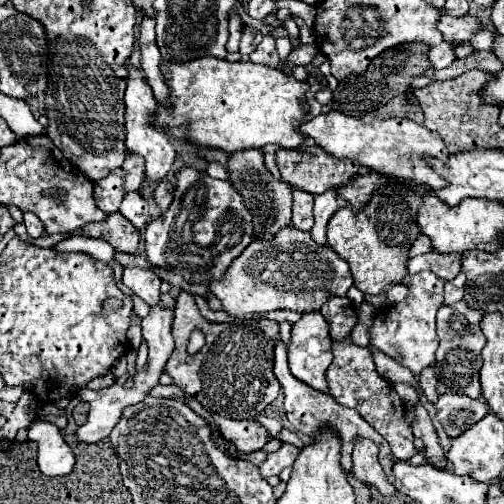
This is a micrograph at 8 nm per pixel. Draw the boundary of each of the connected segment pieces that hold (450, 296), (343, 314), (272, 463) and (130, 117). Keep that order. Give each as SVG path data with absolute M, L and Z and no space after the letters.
M459 273L455 279L445 283L445 303L447 305L455 305L457 301L463 299L463 285L465 285L463 273Z
M331 297L323 307L323 317L331 323L331 339L341 341L349 335L349 327L357 325L357 313L355 307L347 297Z
M283 443L279 451L269 453L267 459L263 461L263 465L259 465L259 469L261 469L261 477L263 477L263 479L269 479L271 475L279 475L281 469L293 465L297 453L299 453L299 449L297 449L295 445L291 445L291 443Z
M127 63L127 71L129 71L127 91L125 91L125 105L127 105L127 109L125 109L125 129L127 129L125 137L127 137L127 147L131 147L131 151L135 151L137 155L145 157L145 179L159 181L169 173L169 169L175 161L175 149L169 143L169 137L167 137L165 129L155 127L153 113L155 113L155 107L159 107L159 105L153 97L153 91L151 91L145 75L141 73L141 69L137 69L131 63Z

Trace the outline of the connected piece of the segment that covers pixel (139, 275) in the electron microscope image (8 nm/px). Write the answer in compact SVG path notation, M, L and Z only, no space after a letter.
M125 269L123 285L129 287L137 297L141 297L150 307L160 299L161 281L153 271Z

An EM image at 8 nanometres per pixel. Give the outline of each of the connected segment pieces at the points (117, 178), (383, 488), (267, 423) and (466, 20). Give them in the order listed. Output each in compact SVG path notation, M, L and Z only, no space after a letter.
M115 169L97 183L95 201L97 201L99 209L103 209L105 213L119 211L119 205L127 193L125 191L125 175L127 173L123 169Z
M371 439L355 441L351 475L367 487L377 489L381 497L393 497L397 493L397 489L389 483L377 461L377 445Z
M259 415L259 417L255 417L253 421L257 421L259 425L263 425L273 437L277 437L279 439L279 431L281 431L281 421L279 419L273 419L273 417L265 417L265 415Z
M471 13L463 15L463 17L443 15L439 19L439 23L437 23L437 29L443 33L445 41L449 41L449 43L465 43L483 29L483 23Z

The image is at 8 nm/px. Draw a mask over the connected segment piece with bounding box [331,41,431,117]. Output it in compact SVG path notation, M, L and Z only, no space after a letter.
M407 43L407 45L397 45L395 49L387 49L383 53L379 53L379 57L373 57L371 65L365 69L365 73L361 75L351 75L347 77L347 81L343 79L339 83L339 87L333 93L333 105L331 109L341 109L347 115L353 117L361 117L369 111L375 111L379 105L391 101L395 95L405 93L411 85L411 79L415 75L423 75L431 63L427 61L427 53L429 53L429 45L423 43Z

